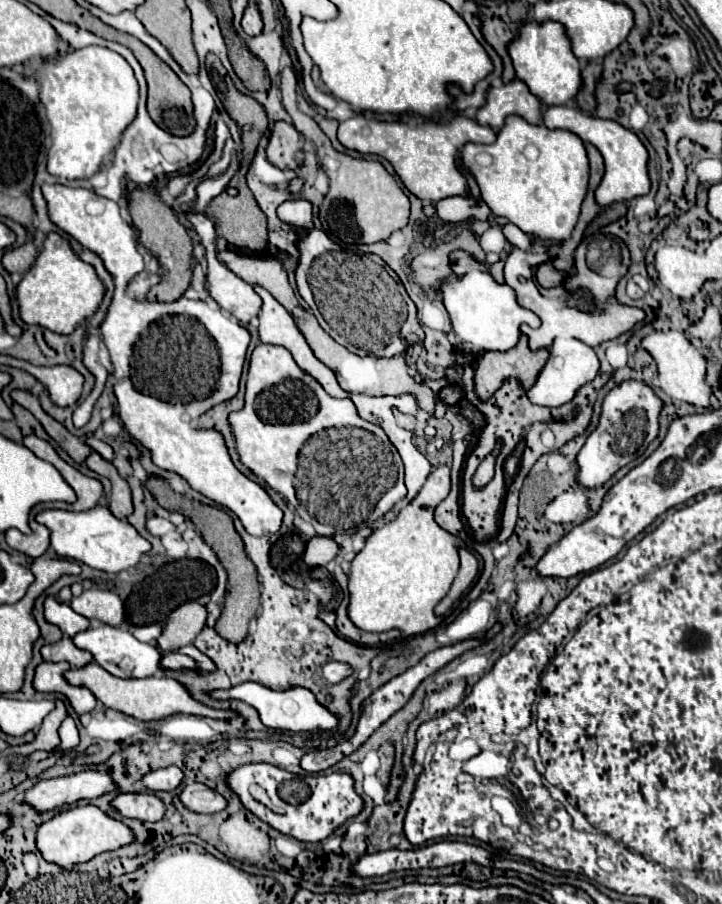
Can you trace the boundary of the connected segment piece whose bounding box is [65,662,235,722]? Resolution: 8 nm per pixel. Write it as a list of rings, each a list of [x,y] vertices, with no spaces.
[[[91,662],[83,668],[67,670],[65,680],[73,686],[89,688],[93,692],[93,696],[99,702],[103,702],[107,708],[123,712],[123,714],[137,718],[137,720],[143,720],[143,722],[163,720],[163,718],[173,716],[173,714],[195,714],[195,716],[209,716],[209,718],[235,718],[235,712],[231,712],[231,710],[213,710],[213,708],[207,708],[207,706],[195,702],[177,680],[163,678],[163,676],[149,676],[149,678],[141,678],[141,680],[135,680],[135,678],[123,680],[123,678],[109,674],[99,664]]]

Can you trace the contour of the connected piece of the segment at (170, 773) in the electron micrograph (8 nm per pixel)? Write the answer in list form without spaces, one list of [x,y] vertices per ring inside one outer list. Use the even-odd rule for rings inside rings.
[[[169,766],[169,768],[161,768],[161,770],[153,770],[149,774],[145,774],[141,778],[143,786],[147,790],[165,790],[165,792],[173,792],[183,780],[183,772],[177,766]]]

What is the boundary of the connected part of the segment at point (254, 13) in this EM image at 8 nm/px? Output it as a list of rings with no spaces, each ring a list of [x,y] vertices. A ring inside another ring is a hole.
[[[255,4],[247,6],[245,14],[243,14],[243,22],[241,22],[245,34],[249,36],[259,36],[263,32],[263,20],[261,20],[261,12]]]

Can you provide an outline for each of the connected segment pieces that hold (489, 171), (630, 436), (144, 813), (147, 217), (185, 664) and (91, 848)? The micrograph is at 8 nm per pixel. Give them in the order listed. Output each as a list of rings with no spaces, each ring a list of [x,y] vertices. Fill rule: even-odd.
[[[509,116],[493,144],[483,146],[469,142],[463,146],[461,160],[479,184],[481,198],[493,214],[505,216],[523,232],[543,240],[561,242],[571,236],[589,180],[587,152],[577,134],[569,130],[549,130],[543,124],[525,122],[521,116]],[[563,184],[573,184],[573,194],[567,194]]]
[[[623,382],[613,388],[601,406],[601,416],[597,428],[587,436],[585,446],[577,454],[577,484],[583,488],[599,488],[603,486],[619,468],[627,466],[631,460],[639,458],[645,448],[653,442],[659,432],[659,410],[663,402],[655,396],[655,392],[643,382]]]
[[[119,792],[111,800],[111,806],[125,818],[139,818],[145,822],[157,822],[165,814],[163,802],[155,794],[147,794],[147,792],[139,792],[139,794]]]
[[[133,188],[125,196],[129,202],[129,214],[133,218],[133,226],[137,230],[137,240],[143,248],[147,248],[155,258],[161,260],[161,280],[147,292],[147,300],[151,302],[173,302],[177,300],[189,286],[191,280],[191,238],[187,236],[185,228],[175,220],[169,206],[165,206],[157,190],[143,190]]]
[[[167,652],[161,658],[161,666],[167,668],[167,670],[193,670],[193,672],[201,672],[195,666],[195,660],[191,660],[189,656],[185,656],[181,652]]]
[[[91,804],[77,806],[77,808],[57,814],[53,820],[39,826],[37,836],[35,836],[35,844],[37,844],[37,850],[41,852],[43,860],[57,864],[61,868],[69,868],[73,864],[87,862],[93,856],[107,852],[107,850],[117,850],[119,846],[125,846],[131,840],[133,840],[131,830],[121,820],[105,816],[99,808],[95,808]]]

